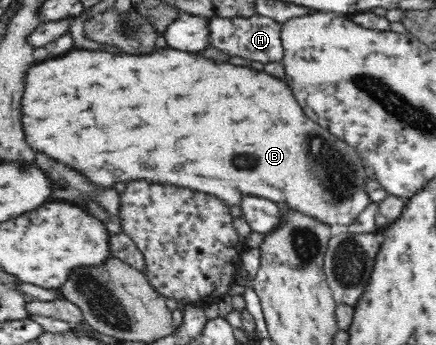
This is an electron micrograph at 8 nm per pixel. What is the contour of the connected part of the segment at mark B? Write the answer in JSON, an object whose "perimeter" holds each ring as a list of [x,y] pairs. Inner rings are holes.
{"perimeter":[[[168,47],[140,57],[81,48],[67,53],[62,59],[44,60],[28,69],[22,95],[22,127],[34,151],[82,173],[98,187],[144,179],[209,193],[229,206],[239,205],[244,195],[257,195],[283,202],[330,226],[354,223],[371,203],[364,190],[369,179],[362,158],[310,119],[285,81],[230,63],[216,65],[194,53],[170,51]],[[242,135],[262,137],[250,143]]]}

